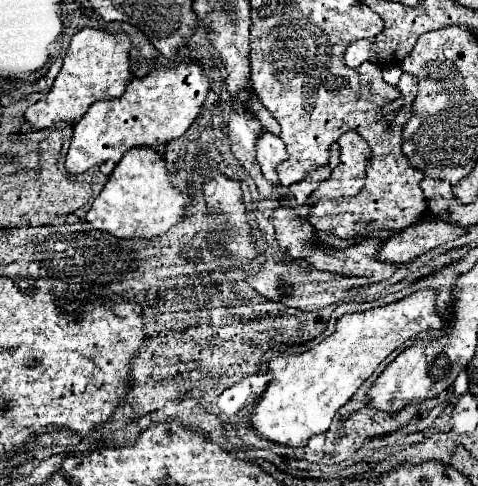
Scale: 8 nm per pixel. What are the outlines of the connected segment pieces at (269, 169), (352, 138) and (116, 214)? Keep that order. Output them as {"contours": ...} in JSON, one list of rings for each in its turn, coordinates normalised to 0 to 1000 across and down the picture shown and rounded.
{"contours":[[[[552,272],[548,284],[540,284],[540,296],[536,296],[536,329],[548,346],[548,358],[556,370],[573,374],[573,379],[586,379],[582,374],[582,358],[577,358],[577,342],[594,329],[603,329],[603,313],[598,313],[598,300],[590,296],[590,284],[582,280],[565,280],[565,272]]],[[[724,272],[707,296],[715,313],[711,337],[695,350],[690,370],[674,374],[649,412],[640,412],[640,420],[661,420],[674,407],[699,412],[715,403],[745,403],[757,391],[766,342],[774,329],[774,305],[757,292],[757,284],[749,284],[745,272]]],[[[276,305],[243,337],[218,391],[197,412],[180,453],[197,473],[222,477],[247,490],[331,490],[351,477],[360,461],[385,440],[393,399],[356,383],[343,325],[322,305]]]]}

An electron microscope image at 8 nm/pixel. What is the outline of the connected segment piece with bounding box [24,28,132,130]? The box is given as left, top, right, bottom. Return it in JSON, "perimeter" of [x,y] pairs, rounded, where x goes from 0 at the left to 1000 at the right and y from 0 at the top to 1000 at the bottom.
{"perimeter":[[[176,58],[163,70],[155,70],[134,119],[134,136],[121,148],[105,189],[84,210],[63,218],[50,235],[63,263],[92,267],[117,251],[155,255],[180,235],[180,226],[197,210],[251,202],[276,160],[268,144],[272,140],[268,103],[272,103],[272,82],[264,70],[226,70],[197,58]]]}

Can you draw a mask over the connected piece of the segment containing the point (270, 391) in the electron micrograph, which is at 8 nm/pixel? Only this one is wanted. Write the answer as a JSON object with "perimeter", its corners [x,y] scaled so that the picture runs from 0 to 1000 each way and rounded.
{"perimeter":[[[883,597],[858,613],[774,642],[724,646],[707,658],[703,683],[661,716],[623,733],[573,733],[561,749],[569,782],[523,856],[527,885],[552,905],[611,922],[640,918],[653,897],[678,893],[707,840],[736,819],[799,741],[828,716],[841,716],[862,691],[883,695],[895,683],[929,675],[929,658],[908,638],[912,609],[916,601],[908,597]]]}

